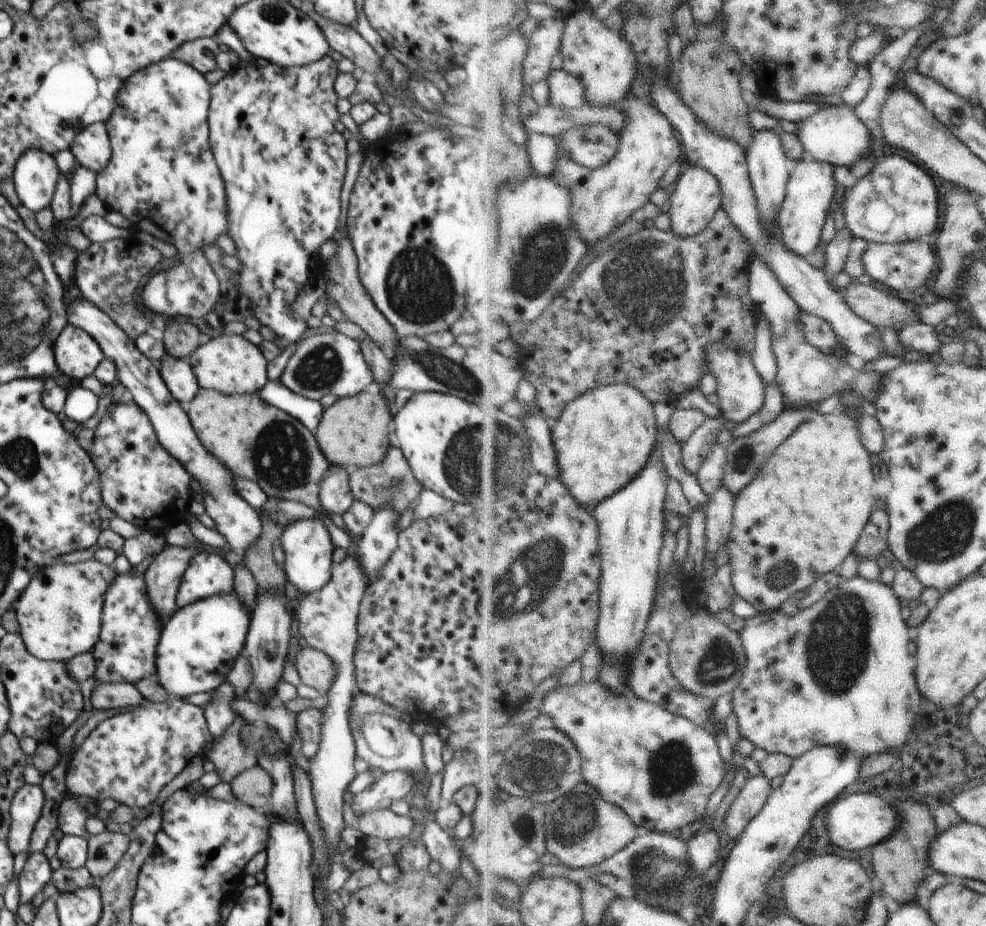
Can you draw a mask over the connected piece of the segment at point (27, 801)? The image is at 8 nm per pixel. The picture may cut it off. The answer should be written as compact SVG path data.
M25 783L16 792L11 802L11 826L6 840L12 854L16 855L29 850L30 836L36 822L42 816L44 800L46 798L40 785Z

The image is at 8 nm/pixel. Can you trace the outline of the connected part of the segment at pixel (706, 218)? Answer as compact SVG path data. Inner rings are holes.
M688 165L676 185L677 189L670 198L669 214L672 232L682 238L698 236L713 223L717 212L723 207L724 194L722 194L720 180L706 168Z

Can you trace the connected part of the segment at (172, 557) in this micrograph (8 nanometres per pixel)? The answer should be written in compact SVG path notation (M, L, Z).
M166 545L144 573L148 598L156 614L162 618L163 625L166 619L179 609L176 604L176 594L182 575L190 566L194 556L196 550L192 548Z

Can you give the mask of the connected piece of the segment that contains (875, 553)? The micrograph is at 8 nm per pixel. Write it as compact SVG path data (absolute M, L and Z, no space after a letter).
M876 507L857 547L854 548L854 552L860 556L860 562L866 559L877 560L880 555L884 554L884 550L891 550L889 544L890 529L890 513Z

